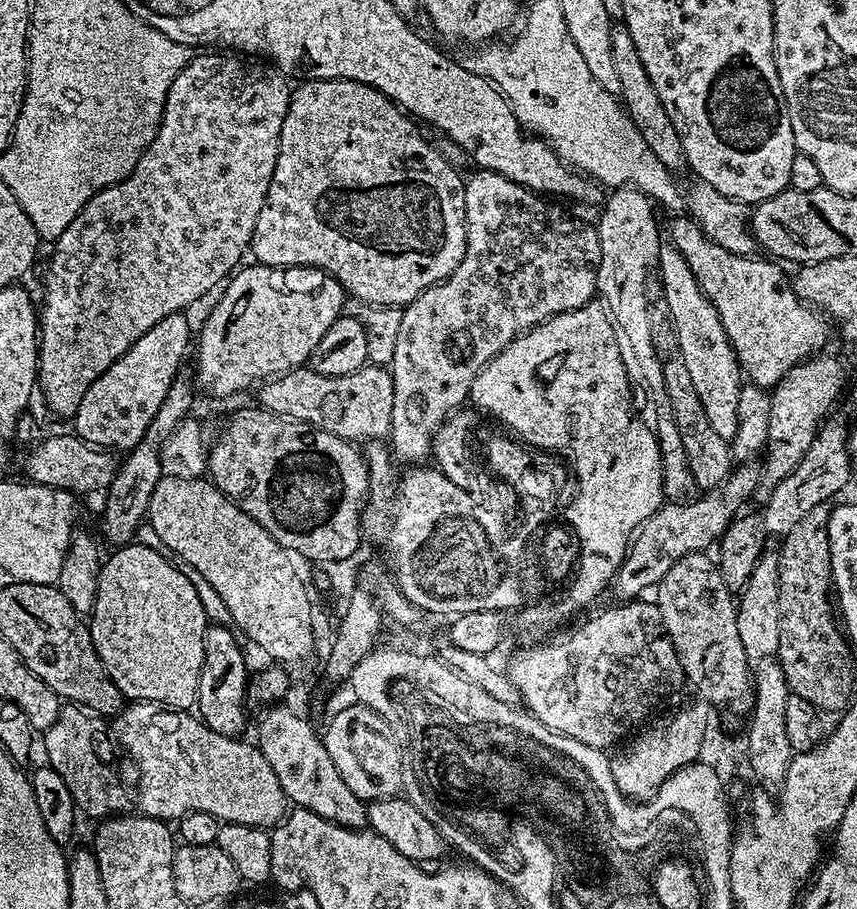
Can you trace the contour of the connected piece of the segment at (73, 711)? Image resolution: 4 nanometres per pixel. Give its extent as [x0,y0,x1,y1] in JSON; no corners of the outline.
[43,703,128,818]

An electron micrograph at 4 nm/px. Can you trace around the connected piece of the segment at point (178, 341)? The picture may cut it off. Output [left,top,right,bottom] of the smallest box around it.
[75,312,194,454]

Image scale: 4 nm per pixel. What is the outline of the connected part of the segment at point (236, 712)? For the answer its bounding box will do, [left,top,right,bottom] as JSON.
[195,623,250,737]

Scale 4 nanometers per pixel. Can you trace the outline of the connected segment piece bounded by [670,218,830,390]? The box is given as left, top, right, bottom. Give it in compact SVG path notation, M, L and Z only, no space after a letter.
M691 218L673 222L670 240L686 258L686 262L690 262L690 270L694 270L698 286L702 286L702 290L718 310L728 340L732 344L732 349L736 351L736 360L740 364L741 373L751 383L765 390L771 390L792 368L803 360L817 355L823 349L820 347L828 340L829 321L821 318L809 305L797 298L793 281L780 269L783 267L779 263L768 258L756 260L755 255L739 256L722 250L722 246L715 244Z

